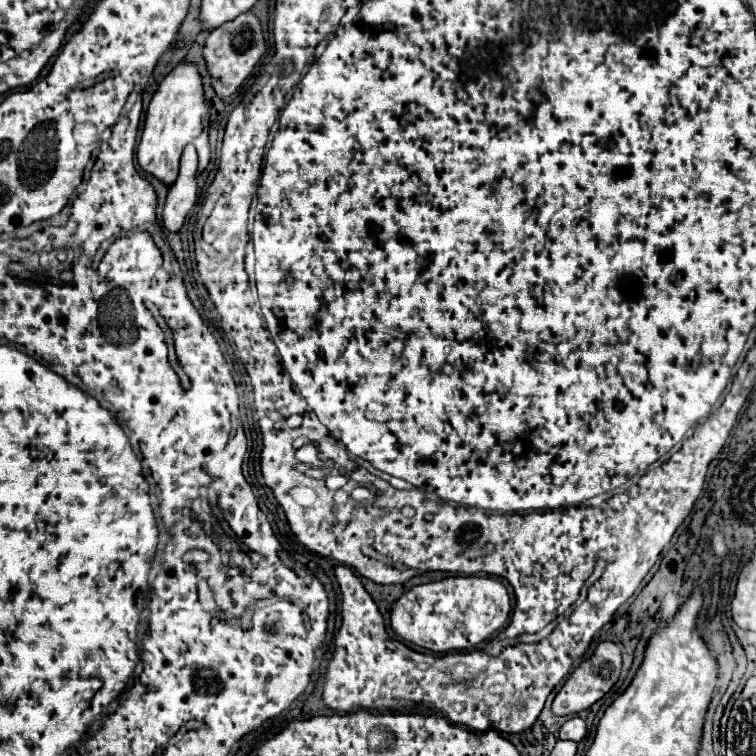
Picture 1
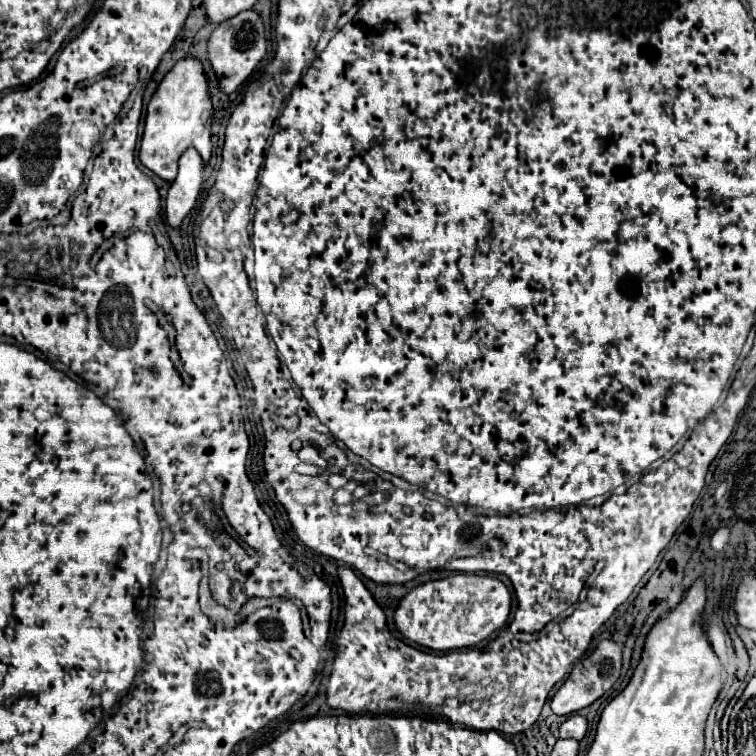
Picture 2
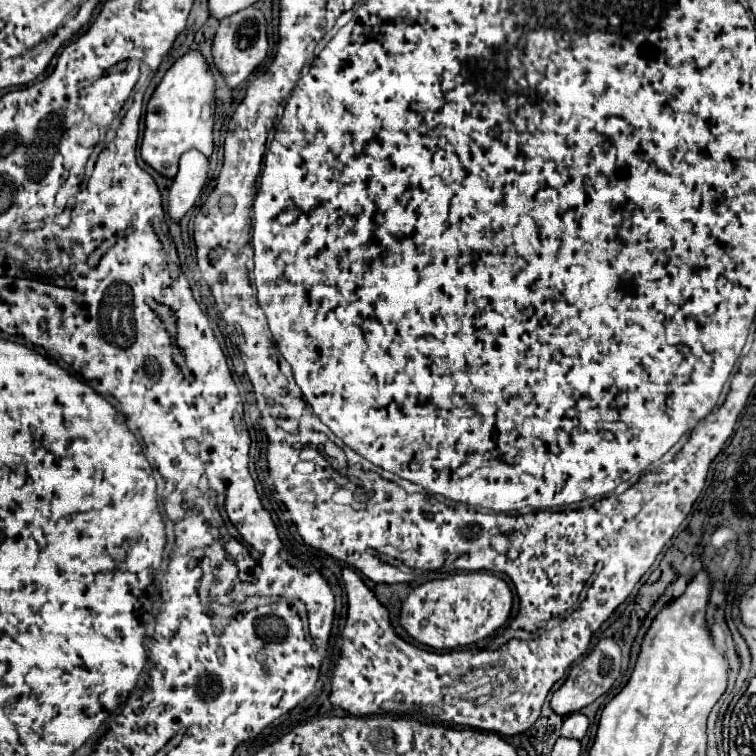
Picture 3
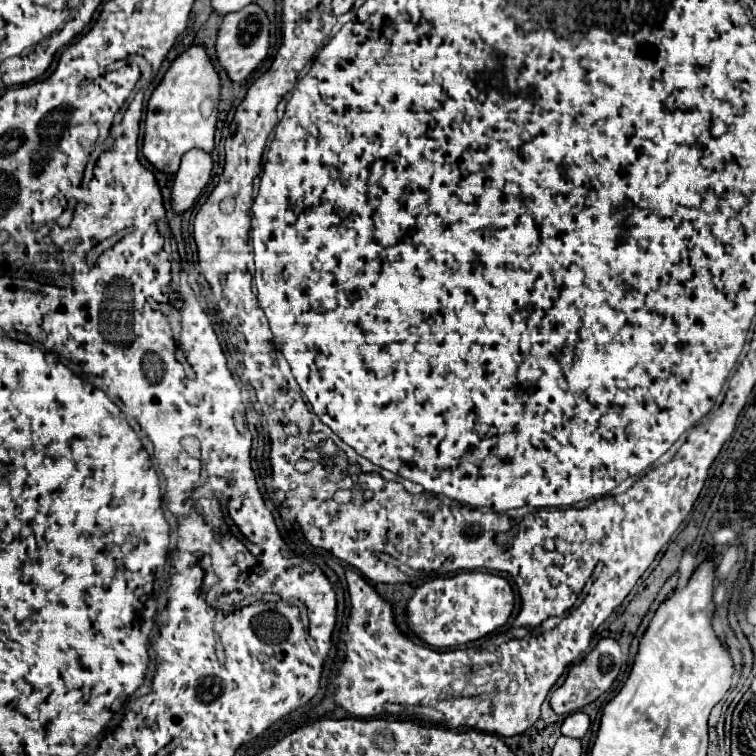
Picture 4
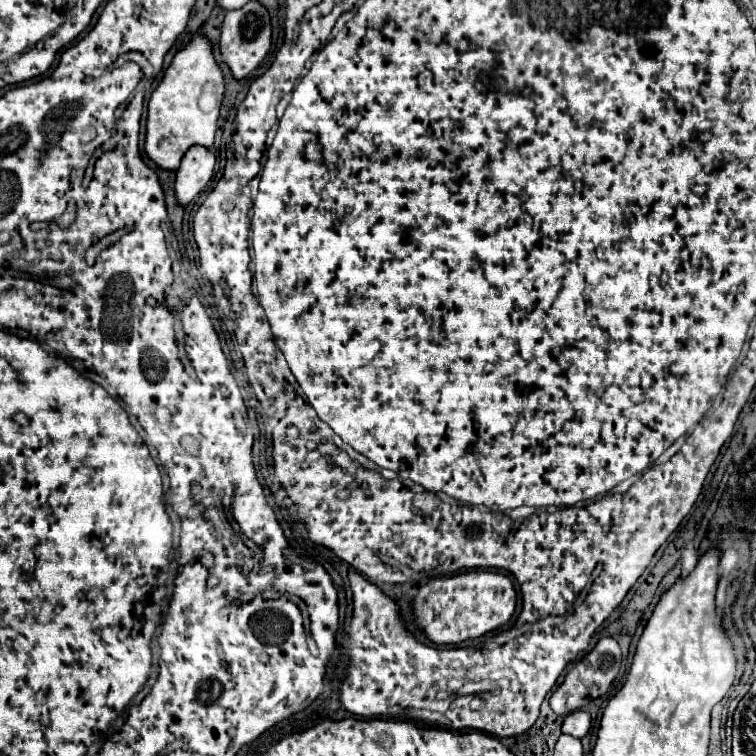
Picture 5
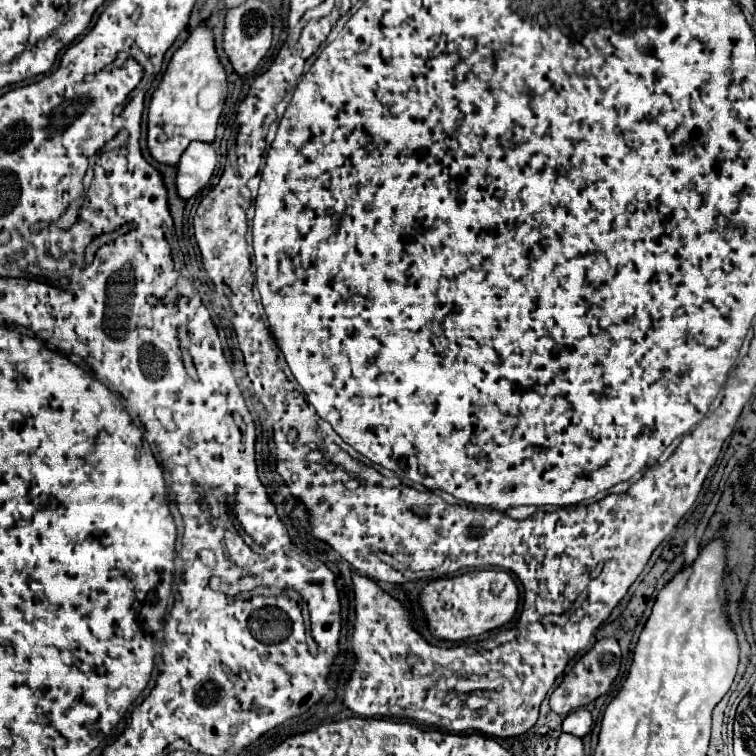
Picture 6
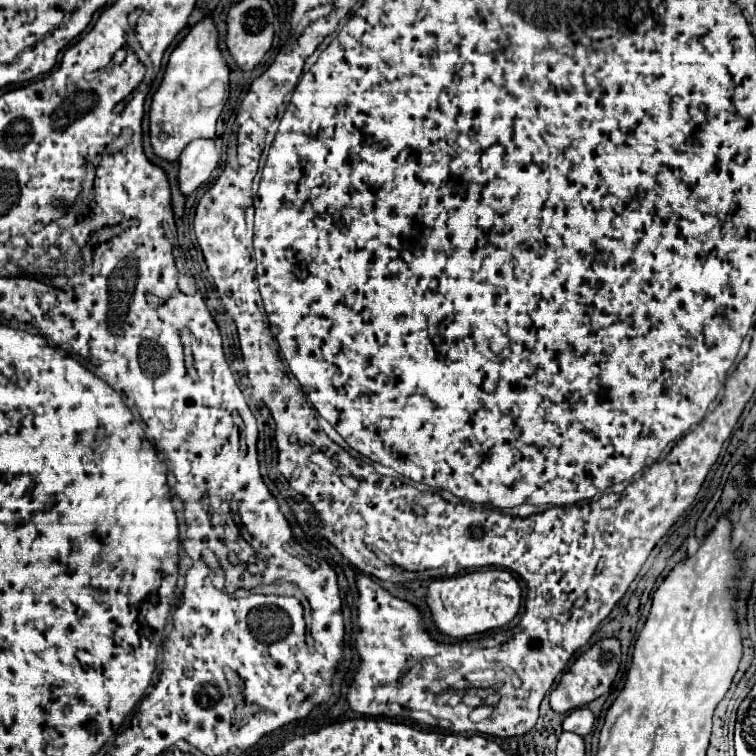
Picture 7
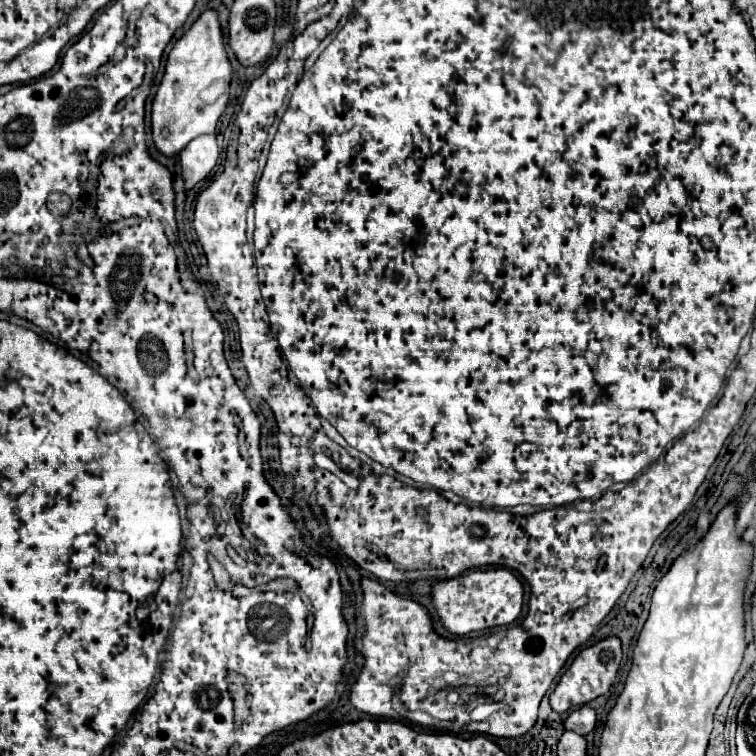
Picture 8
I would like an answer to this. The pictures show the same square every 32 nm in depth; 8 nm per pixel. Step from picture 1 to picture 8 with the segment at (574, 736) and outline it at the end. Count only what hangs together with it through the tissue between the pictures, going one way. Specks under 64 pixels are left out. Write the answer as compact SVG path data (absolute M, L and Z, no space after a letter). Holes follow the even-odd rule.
M582 706L576 708L566 720L564 720L564 728L572 730L580 736L586 736L588 732L592 732L596 726L596 712L590 706Z

